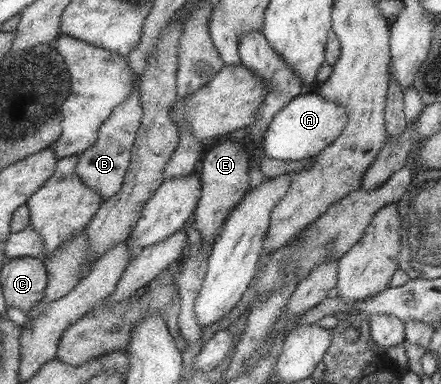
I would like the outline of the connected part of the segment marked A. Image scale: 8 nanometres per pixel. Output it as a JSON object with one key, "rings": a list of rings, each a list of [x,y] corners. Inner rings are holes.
{"rings":[[[304,90],[271,118],[262,137],[264,156],[281,161],[313,157],[339,136],[345,124],[347,113],[339,105],[324,101],[314,90]]]}

